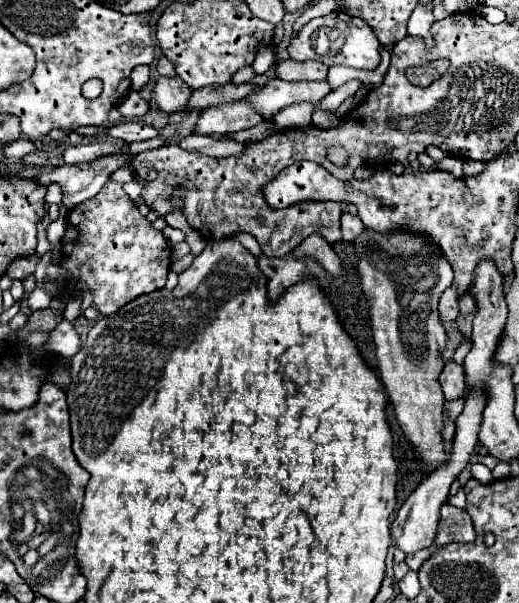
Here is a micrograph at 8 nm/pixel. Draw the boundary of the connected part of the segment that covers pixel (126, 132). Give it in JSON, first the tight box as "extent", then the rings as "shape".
{"extent":[106,123,158,143],"shape":[[[120,123],[120,125],[110,127],[106,133],[108,133],[108,137],[114,137],[114,139],[120,139],[126,143],[146,141],[146,139],[152,139],[158,135],[158,131],[154,127],[144,125],[144,123]]]}

